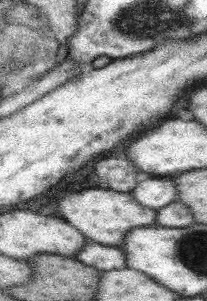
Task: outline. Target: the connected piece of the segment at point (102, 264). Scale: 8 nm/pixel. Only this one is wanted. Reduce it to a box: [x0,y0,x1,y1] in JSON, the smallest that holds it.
[78,243,128,271]

